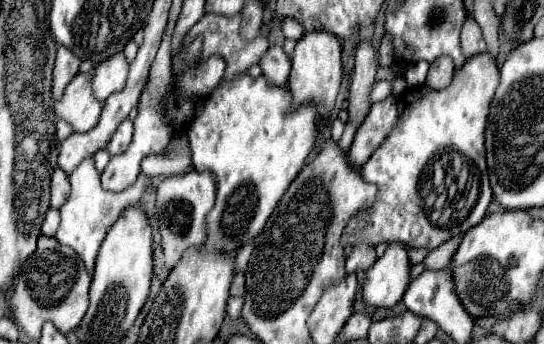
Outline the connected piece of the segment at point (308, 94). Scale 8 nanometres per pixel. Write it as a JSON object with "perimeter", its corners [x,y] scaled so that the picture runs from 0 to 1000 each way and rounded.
{"perimeter":[[[574,90],[563,96],[548,125],[537,154],[537,206],[529,224],[529,259],[537,270],[537,299],[559,305],[559,299],[577,299],[585,305],[588,328],[588,381],[596,375],[596,346],[603,340],[607,317],[614,311],[625,241],[629,241],[629,177],[625,177],[625,113],[614,108],[603,90]]]}

